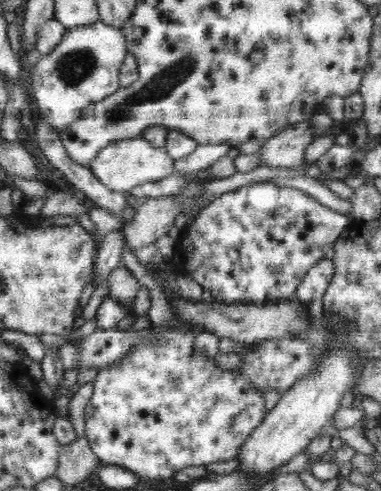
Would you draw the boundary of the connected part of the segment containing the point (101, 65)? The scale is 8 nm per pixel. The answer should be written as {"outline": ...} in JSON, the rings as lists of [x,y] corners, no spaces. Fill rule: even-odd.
{"outline":[[[101,19],[90,25],[67,29],[57,46],[28,68],[29,89],[40,110],[40,117],[56,132],[65,130],[71,122],[81,118],[89,106],[121,88],[120,70],[127,53],[122,29]]]}

